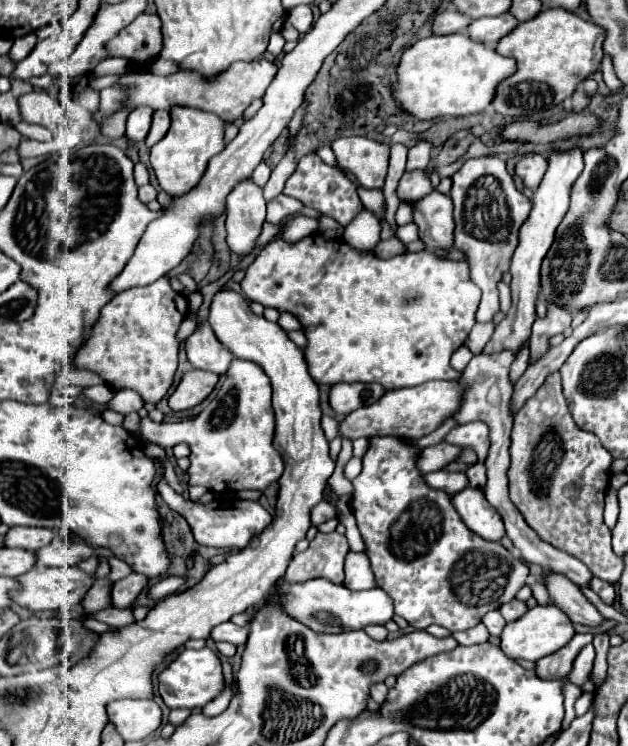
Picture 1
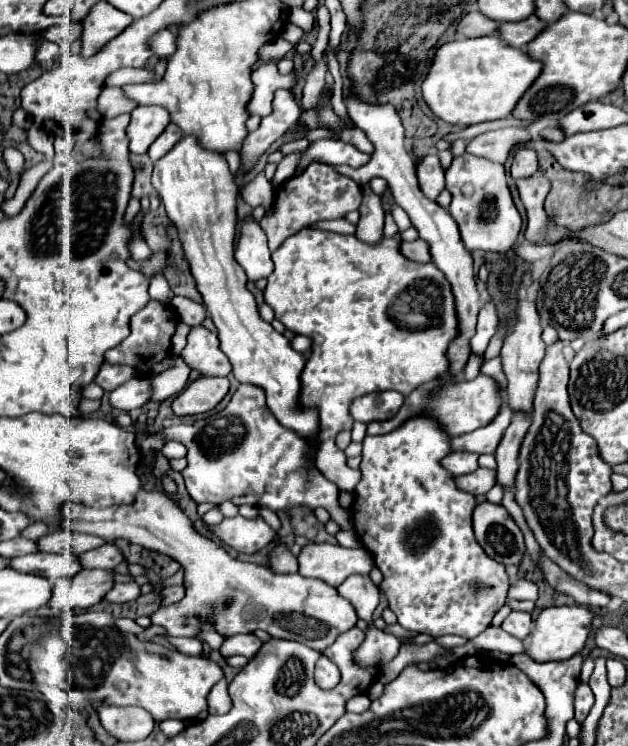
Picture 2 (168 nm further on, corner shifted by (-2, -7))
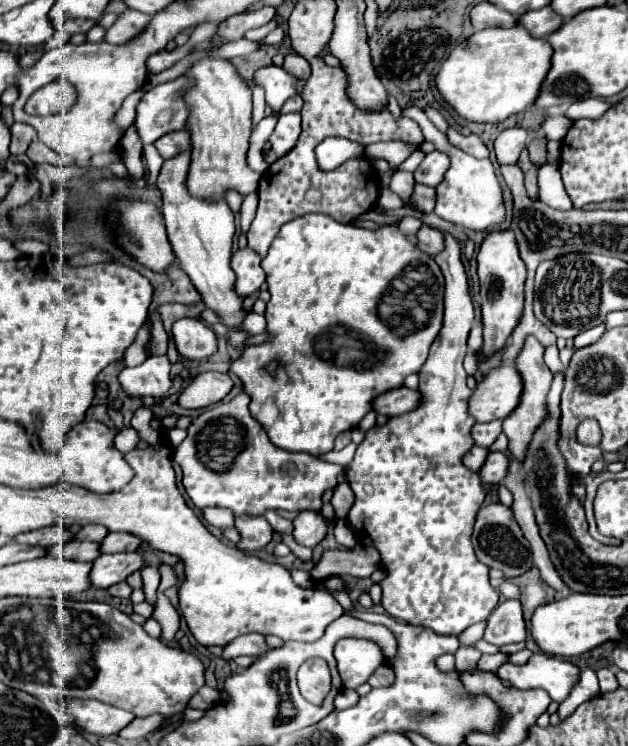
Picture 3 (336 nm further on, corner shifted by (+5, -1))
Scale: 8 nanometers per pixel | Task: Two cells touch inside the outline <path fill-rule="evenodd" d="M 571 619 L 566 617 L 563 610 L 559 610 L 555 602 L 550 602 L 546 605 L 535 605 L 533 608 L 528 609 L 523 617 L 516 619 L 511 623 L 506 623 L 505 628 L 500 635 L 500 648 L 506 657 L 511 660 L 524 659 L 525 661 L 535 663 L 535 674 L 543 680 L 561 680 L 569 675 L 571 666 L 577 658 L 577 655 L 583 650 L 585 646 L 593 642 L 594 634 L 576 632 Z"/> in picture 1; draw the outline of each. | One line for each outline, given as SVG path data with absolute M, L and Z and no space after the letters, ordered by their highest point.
M555 602L535 605L528 609L523 617L511 623L506 623L500 635L501 651L511 660L524 659L536 663L546 655L559 651L564 645L567 645L567 642L571 641L572 637L576 635L573 624L571 619L566 617L566 613L559 610Z
M576 632L571 641L551 655L546 655L535 663L535 674L543 680L561 680L569 675L577 655L585 646L593 642L594 634Z

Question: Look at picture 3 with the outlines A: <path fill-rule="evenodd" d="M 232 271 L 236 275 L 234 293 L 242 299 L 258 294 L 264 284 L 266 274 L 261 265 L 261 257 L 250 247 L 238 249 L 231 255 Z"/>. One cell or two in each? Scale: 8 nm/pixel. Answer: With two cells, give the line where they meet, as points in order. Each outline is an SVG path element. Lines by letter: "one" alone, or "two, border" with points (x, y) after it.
A: one

